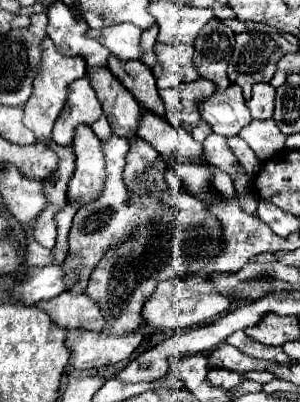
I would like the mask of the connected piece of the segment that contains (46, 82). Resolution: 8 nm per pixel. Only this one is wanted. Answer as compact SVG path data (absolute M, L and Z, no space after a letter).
M45 38L41 42L41 64L39 64L39 74L37 78L33 80L33 94L29 98L29 102L23 106L25 110L25 126L29 130L33 130L33 134L37 136L39 142L47 142L51 138L51 128L53 128L53 122L55 118L59 116L59 112L63 110L65 106L65 96L67 96L67 86L77 80L77 78L83 78L87 72L87 64L83 62L83 58L67 58L67 56L61 56L51 38Z

